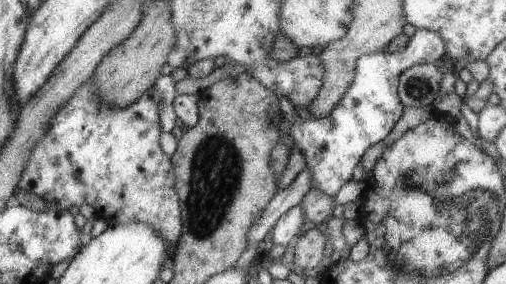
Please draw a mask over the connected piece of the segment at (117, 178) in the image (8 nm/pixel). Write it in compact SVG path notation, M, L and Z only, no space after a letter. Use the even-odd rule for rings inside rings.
M88 77L74 93L74 97L64 107L60 107L60 111L52 119L48 133L34 147L17 189L35 192L50 209L56 207L60 211L74 205L79 208L83 203L88 203L94 208L96 218L105 220L109 225L128 225L136 221L146 223L154 231L158 231L162 239L166 239L166 245L170 247L170 253L173 253L181 235L181 204L174 189L172 164L158 145L161 128L158 103L161 103L162 95L152 86L138 101L126 105L124 109L108 107L94 95L92 78Z

